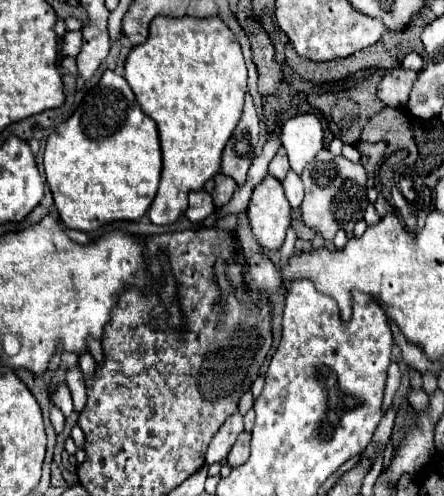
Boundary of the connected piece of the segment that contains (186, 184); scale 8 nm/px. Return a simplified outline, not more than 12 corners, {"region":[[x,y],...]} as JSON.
{"region":[[157,16],[125,80],[157,122],[149,208],[173,224],[221,170],[247,92],[221,18]]}

